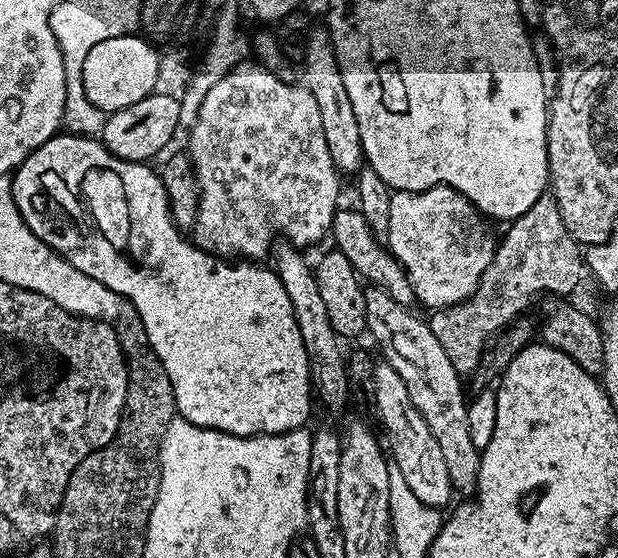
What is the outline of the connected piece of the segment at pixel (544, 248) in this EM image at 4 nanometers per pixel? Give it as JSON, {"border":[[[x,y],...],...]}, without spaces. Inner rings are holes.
{"border":[[[544,192],[522,217],[513,220],[507,227],[509,229],[501,236],[495,255],[474,294],[454,306],[437,308],[428,319],[432,333],[443,347],[454,369],[462,377],[472,375],[480,366],[484,350],[493,337],[515,324],[518,321],[516,319],[531,305],[537,295],[546,293],[545,295],[550,297],[569,296],[567,294],[572,292],[579,285],[583,275],[586,275],[585,256],[581,244],[571,237],[563,224],[556,198],[551,192]]]}

